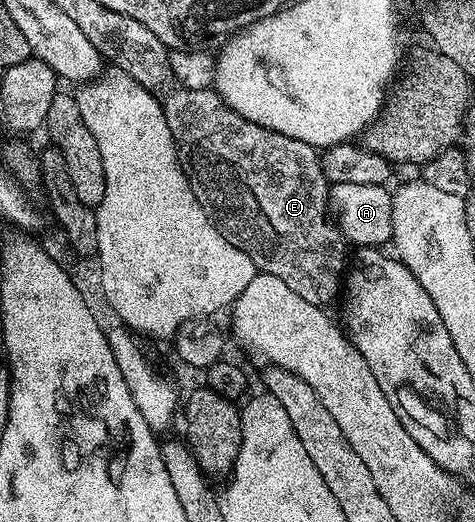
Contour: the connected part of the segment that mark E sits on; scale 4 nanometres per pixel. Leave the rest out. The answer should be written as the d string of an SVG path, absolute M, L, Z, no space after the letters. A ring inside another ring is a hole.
M206 86L206 88L178 88L175 92L168 93L167 96L164 96L162 112L166 115L168 130L172 130L174 149L178 151L178 161L182 163L184 174L192 186L192 194L196 194L196 202L200 202L204 214L214 223L216 230L220 234L224 234L224 238L228 238L228 242L232 242L232 246L244 250L244 254L248 254L248 258L252 258L252 262L258 272L267 272L276 278L280 278L280 282L286 283L295 294L300 294L300 298L304 298L304 302L312 302L319 306L330 306L330 303L337 296L339 299L340 289L344 284L344 273L348 268L348 256L346 260L348 242L344 239L342 232L332 219L330 210L330 190L332 185L326 179L322 169L322 157L319 149L308 146L308 142L300 142L296 138L288 138L288 134L280 134L276 130L268 130L256 122L248 122L248 118L236 114L236 110L232 110L224 103L222 97L210 86Z

